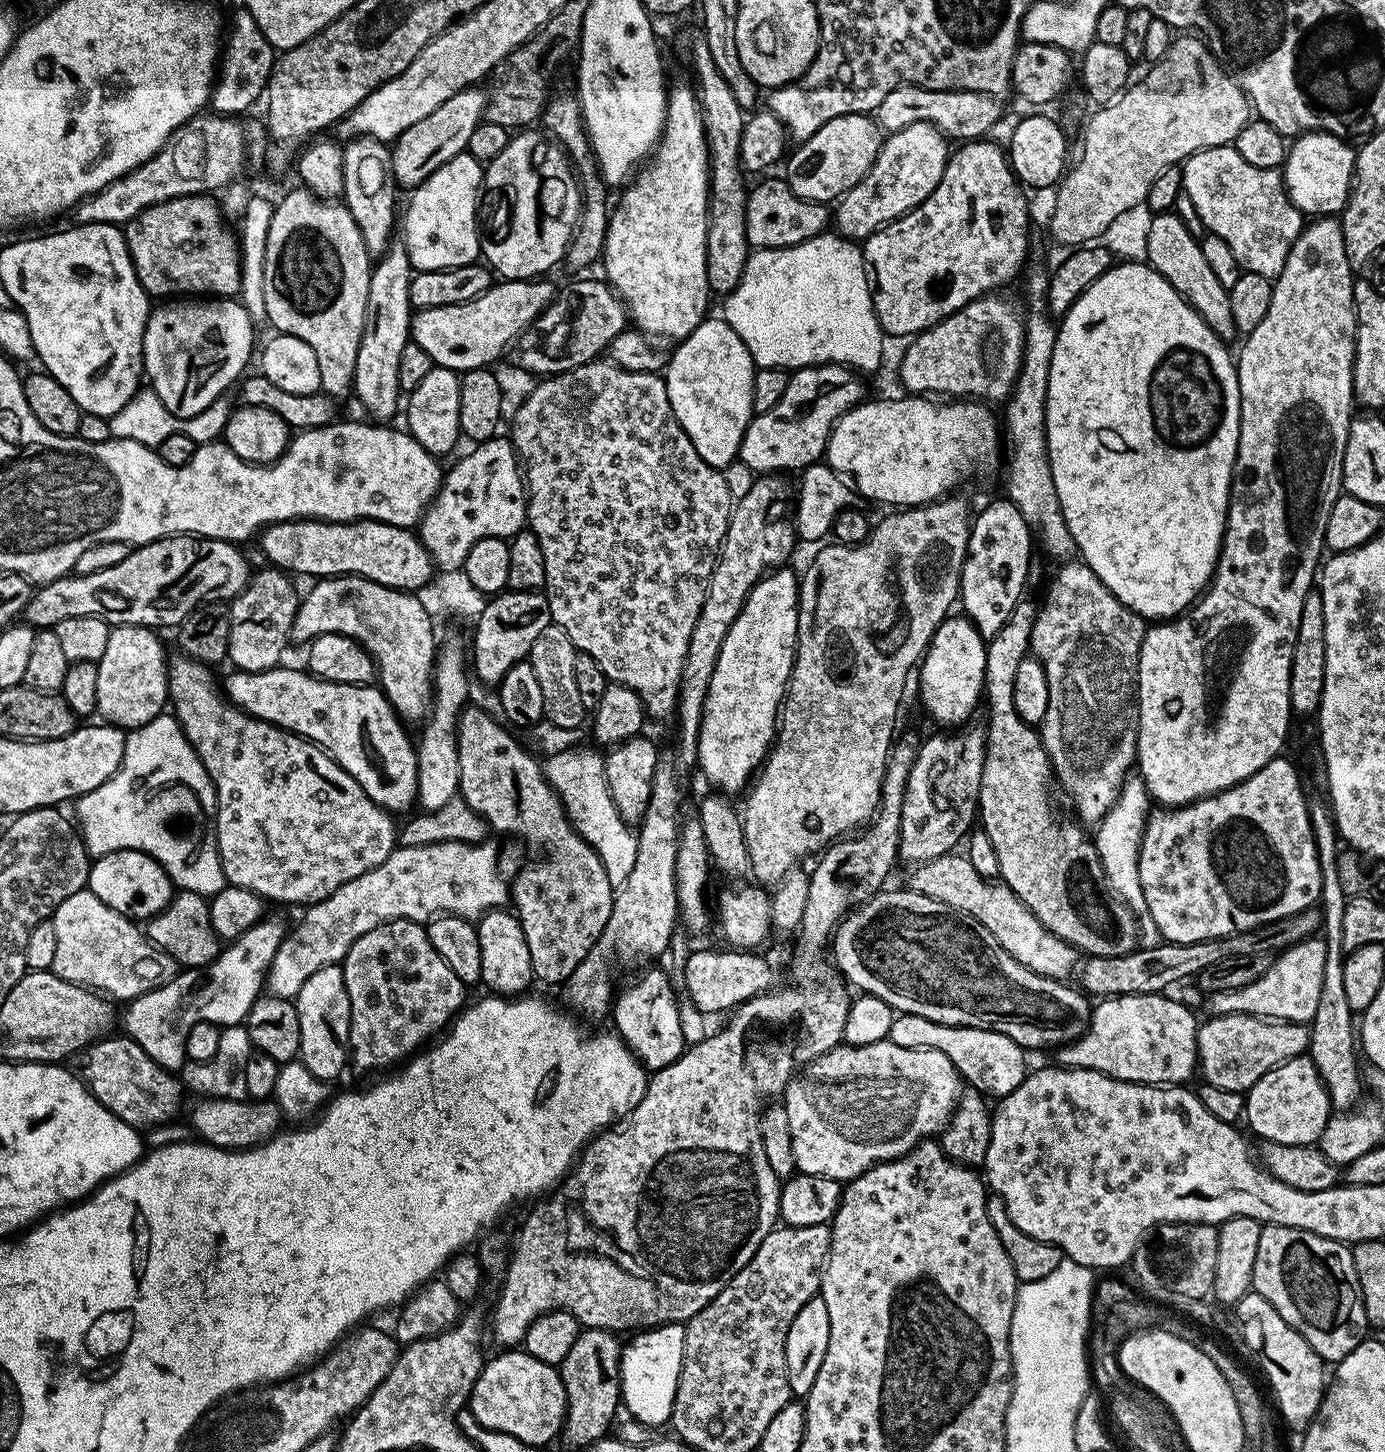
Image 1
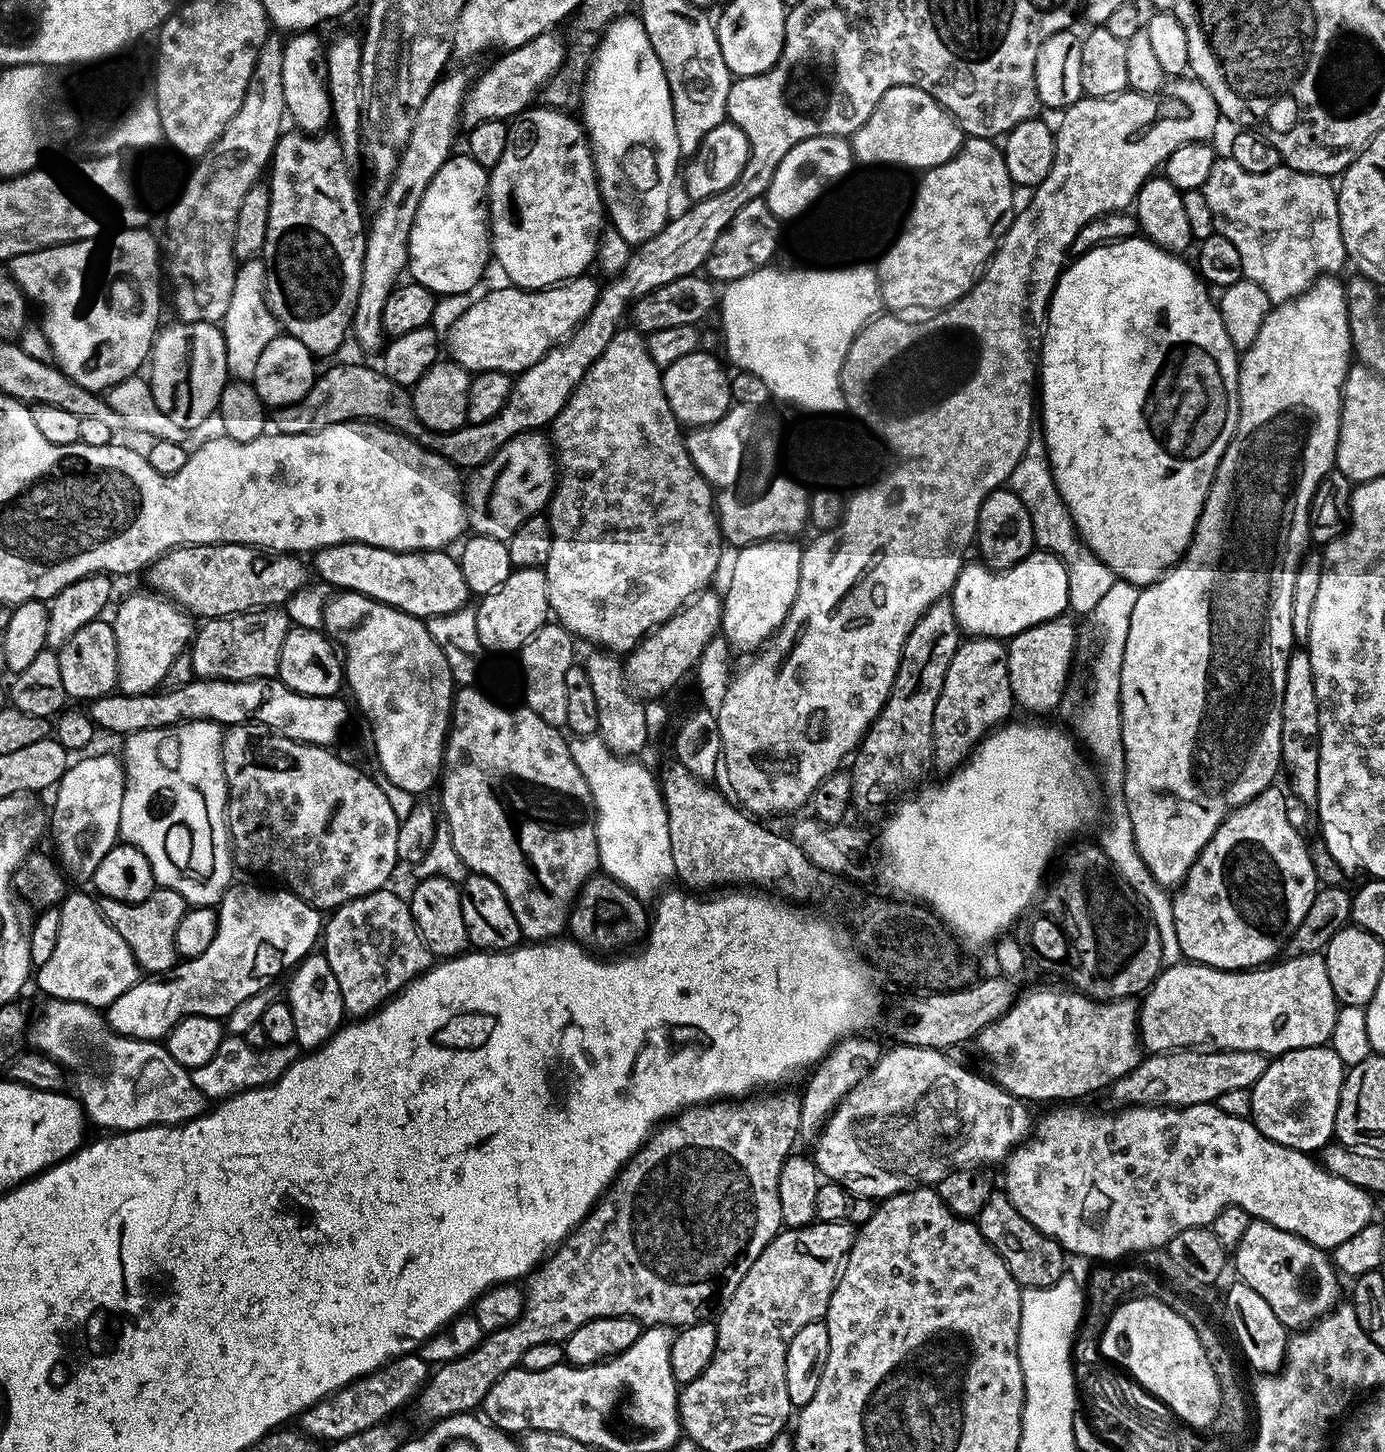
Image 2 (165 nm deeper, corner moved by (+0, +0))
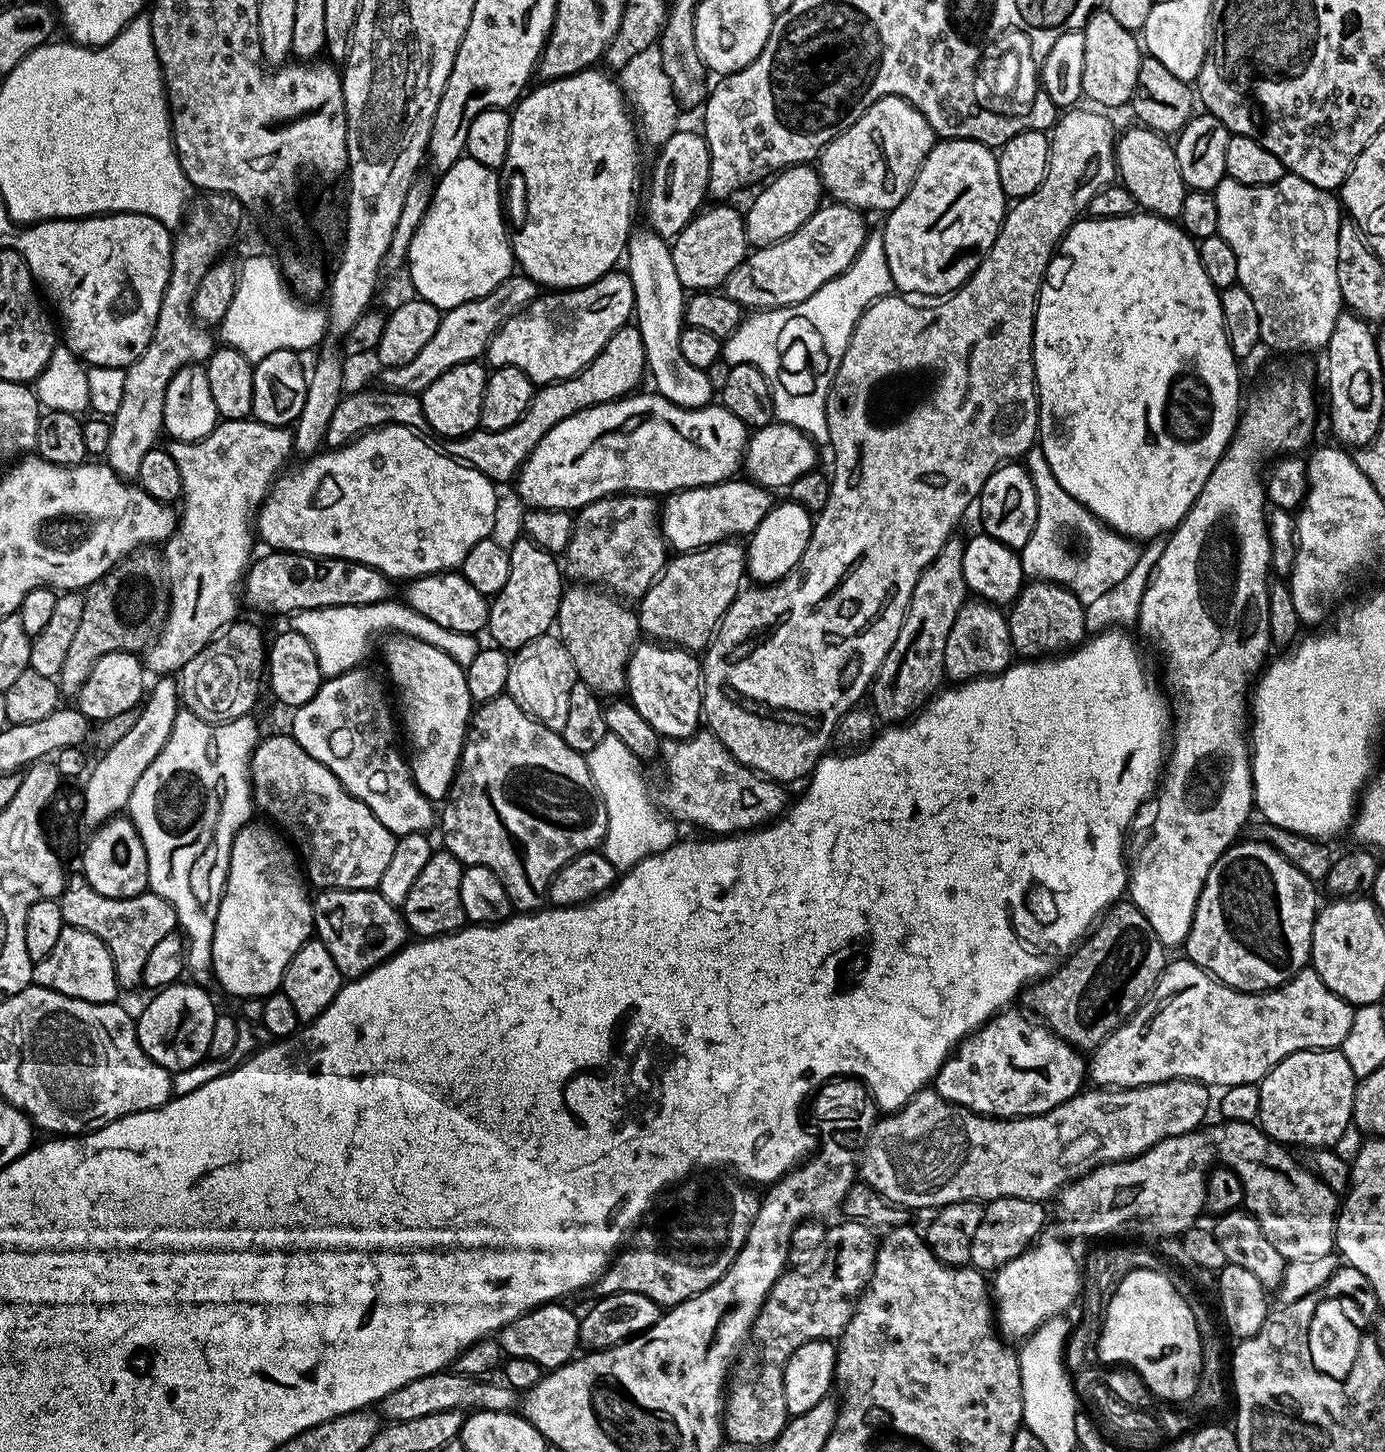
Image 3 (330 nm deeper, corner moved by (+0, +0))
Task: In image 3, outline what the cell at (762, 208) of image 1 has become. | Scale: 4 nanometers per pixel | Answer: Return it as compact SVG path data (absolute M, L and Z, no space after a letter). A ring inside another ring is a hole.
M720 202L712 206L716 208L705 207L697 211L688 225L671 241L674 270L678 274L678 282L682 282L686 290L719 289L748 255L750 245L744 233L741 209L731 208L730 205Z

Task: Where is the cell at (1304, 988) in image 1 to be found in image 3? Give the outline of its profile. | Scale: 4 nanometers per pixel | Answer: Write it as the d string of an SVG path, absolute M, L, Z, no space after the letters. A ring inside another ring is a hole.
M1187 958L1176 960L1165 967L1164 973L1158 978L1154 990L1140 1005L1140 1009L1124 1021L1115 1032L1107 1036L1097 1048L1091 1053L1086 1064L1086 1076L1093 1085L1102 1088L1137 1088L1147 1084L1161 1084L1167 1080L1196 1080L1200 1084L1215 1086L1223 1090L1230 1086L1239 1084L1259 1084L1267 1072L1278 1062L1282 1062L1290 1054L1305 1052L1311 1048L1340 1048L1343 1039L1350 1031L1353 1015L1353 1005L1346 1003L1334 990L1330 990L1322 982L1320 975L1312 967L1303 968L1292 980L1288 980L1281 988L1274 988L1270 992L1236 992L1232 988L1226 988L1220 981L1214 979L1209 972L1203 972L1197 964L1193 964Z

